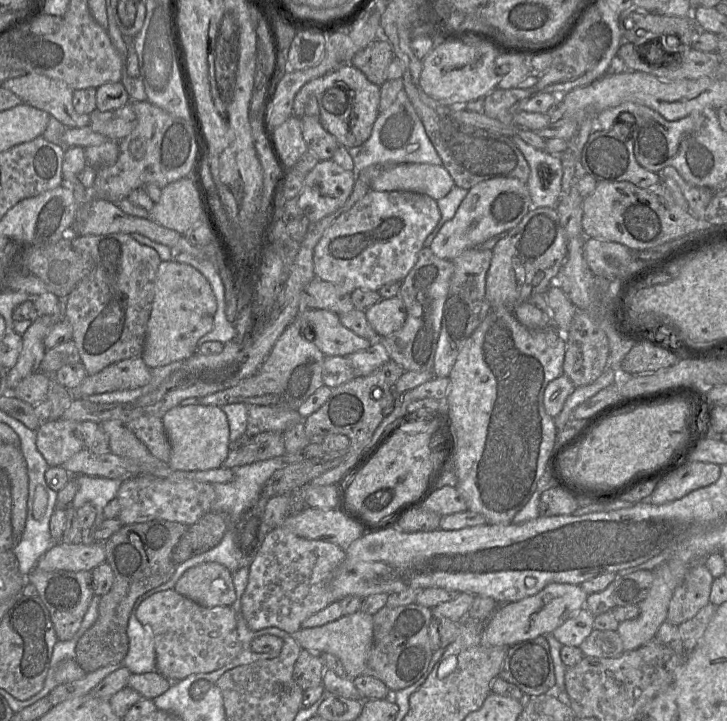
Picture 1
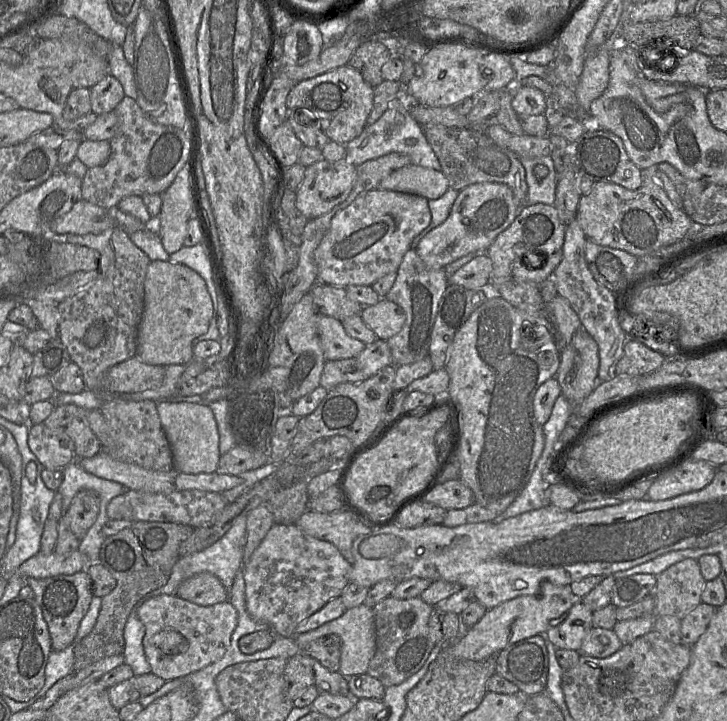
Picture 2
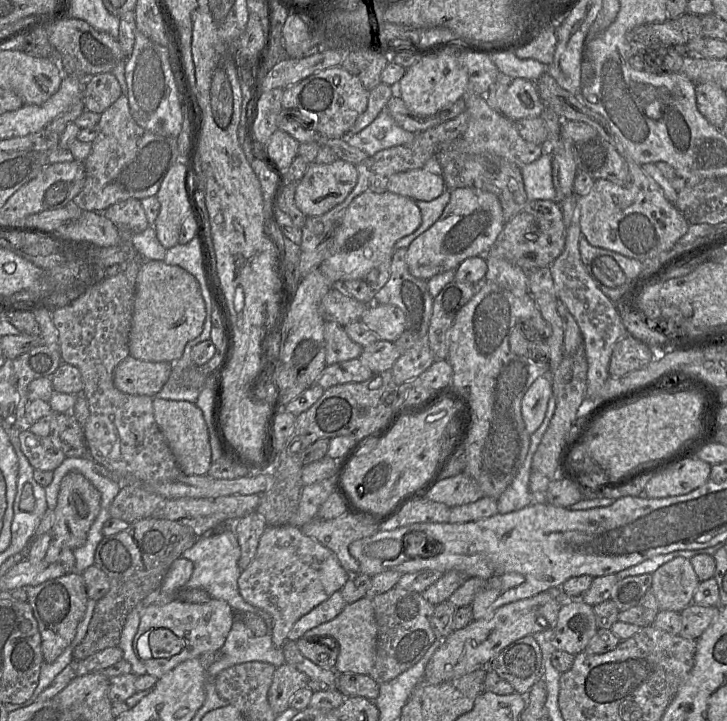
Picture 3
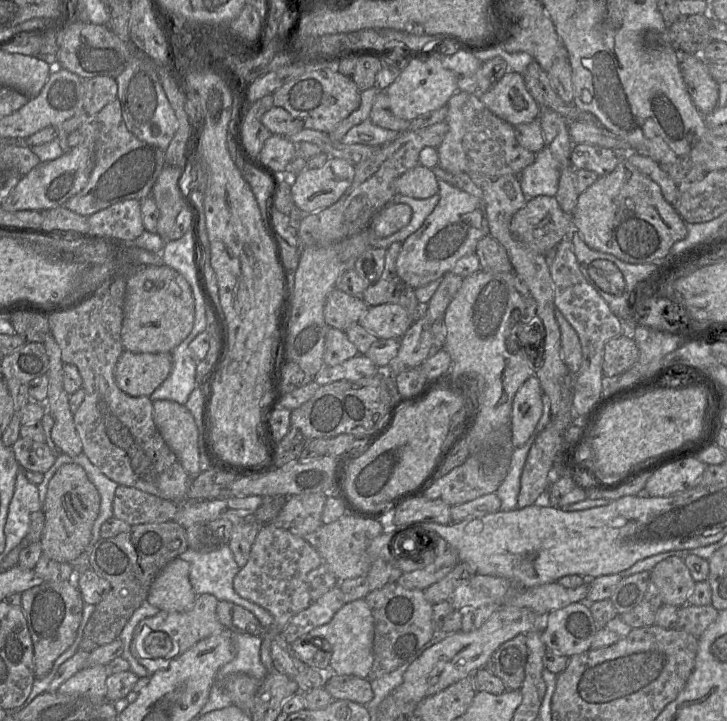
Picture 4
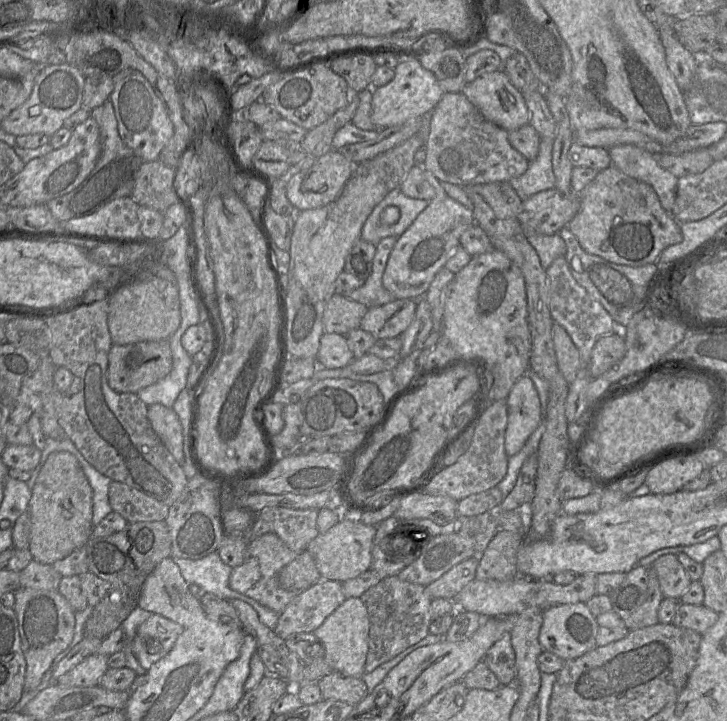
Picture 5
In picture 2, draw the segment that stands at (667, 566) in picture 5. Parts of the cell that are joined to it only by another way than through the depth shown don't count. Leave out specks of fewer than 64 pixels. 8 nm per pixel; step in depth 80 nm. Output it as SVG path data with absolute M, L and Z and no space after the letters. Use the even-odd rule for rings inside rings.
M687 558L679 561L656 575L653 591L655 615L671 615L683 619L701 601L706 584L698 561Z

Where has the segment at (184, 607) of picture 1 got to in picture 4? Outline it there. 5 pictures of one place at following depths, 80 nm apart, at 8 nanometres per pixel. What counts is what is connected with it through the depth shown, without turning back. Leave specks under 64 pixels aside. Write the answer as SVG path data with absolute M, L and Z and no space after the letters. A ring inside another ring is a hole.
M202 594L196 596L193 608L188 611L159 611L155 616L143 619L133 634L130 646L132 655L150 674L166 669L173 660L177 659L200 640L219 634L226 629L218 620L216 614L218 602L219 600L215 596Z

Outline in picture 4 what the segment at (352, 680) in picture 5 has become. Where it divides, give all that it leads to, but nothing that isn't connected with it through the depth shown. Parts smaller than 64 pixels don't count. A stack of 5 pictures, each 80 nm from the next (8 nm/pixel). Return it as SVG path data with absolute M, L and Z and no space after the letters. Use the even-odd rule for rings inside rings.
M328 673L324 689L334 700L350 700L366 705L374 697L371 682L367 678L351 675L336 675Z

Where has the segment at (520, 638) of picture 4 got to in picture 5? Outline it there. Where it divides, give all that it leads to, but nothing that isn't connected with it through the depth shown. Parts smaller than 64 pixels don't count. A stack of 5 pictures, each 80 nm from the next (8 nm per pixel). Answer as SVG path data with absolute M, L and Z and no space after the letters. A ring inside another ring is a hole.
M509 633L504 634L491 646L483 661L495 674L501 685L515 684L517 676L515 652Z

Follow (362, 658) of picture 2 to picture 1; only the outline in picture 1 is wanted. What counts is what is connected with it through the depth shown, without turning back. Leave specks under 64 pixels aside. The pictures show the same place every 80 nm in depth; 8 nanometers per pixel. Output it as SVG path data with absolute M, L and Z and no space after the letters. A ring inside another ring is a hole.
M359 610L353 614L343 615L341 618L322 626L300 628L292 636L303 650L331 653L337 656L345 668L347 677L353 679L362 675L365 670L374 639L373 615Z

